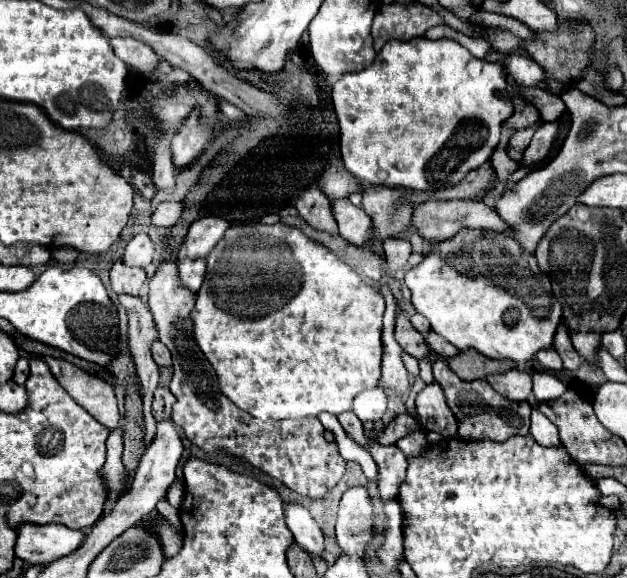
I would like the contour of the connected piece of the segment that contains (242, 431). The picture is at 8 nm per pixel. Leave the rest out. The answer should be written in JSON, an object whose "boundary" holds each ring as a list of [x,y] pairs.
{"boundary":[[[174,262],[160,264],[148,278],[148,306],[154,316],[160,342],[172,352],[174,376],[170,390],[176,396],[172,408],[172,420],[180,426],[184,436],[206,452],[230,452],[238,458],[248,460],[252,466],[280,480],[294,492],[310,498],[324,496],[338,484],[344,474],[344,458],[338,454],[334,442],[324,438],[324,426],[318,418],[296,418],[296,420],[274,420],[262,422],[248,412],[236,408],[218,386],[216,372],[200,352],[192,332],[190,312],[194,308],[196,294],[180,286],[178,268]]]}

